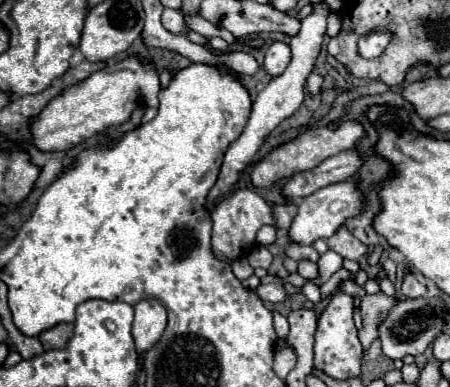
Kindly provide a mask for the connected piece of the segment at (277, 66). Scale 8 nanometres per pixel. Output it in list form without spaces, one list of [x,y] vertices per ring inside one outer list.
[[[273,42],[273,44],[267,48],[263,66],[265,66],[267,74],[279,76],[279,74],[287,68],[289,60],[291,60],[291,50],[289,50],[289,46],[287,46],[285,42]]]

